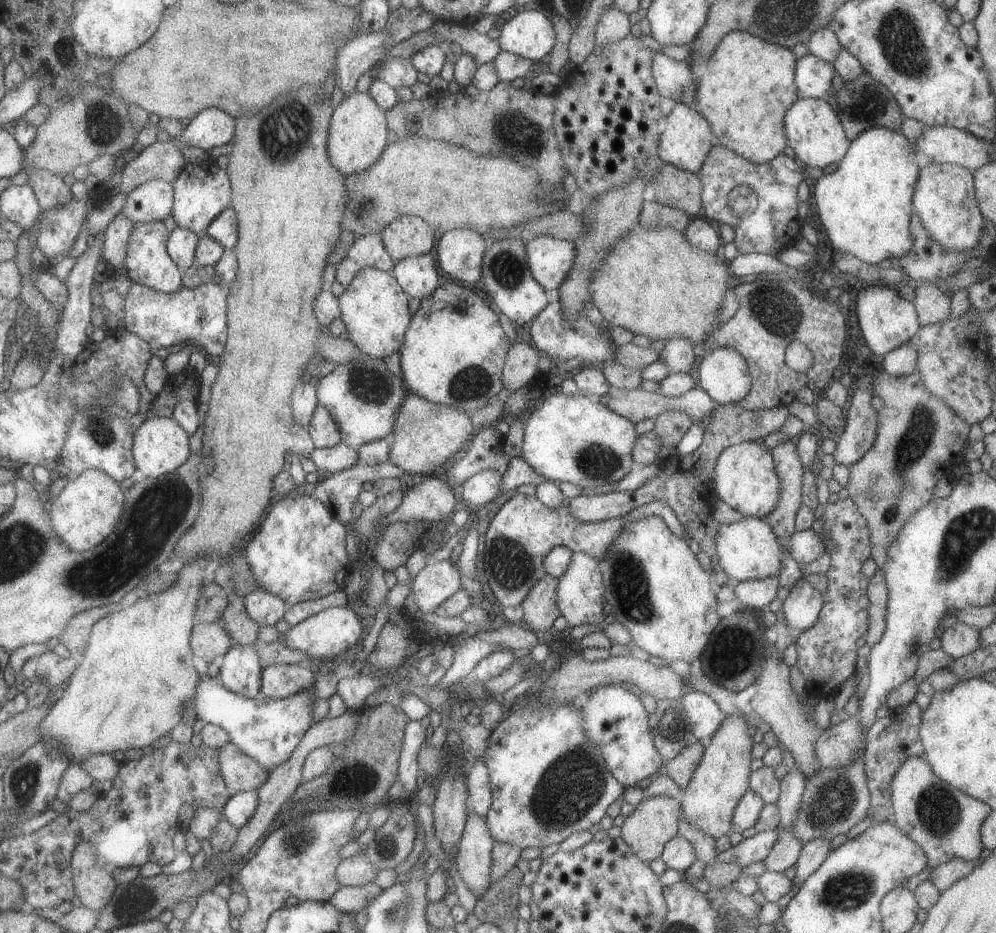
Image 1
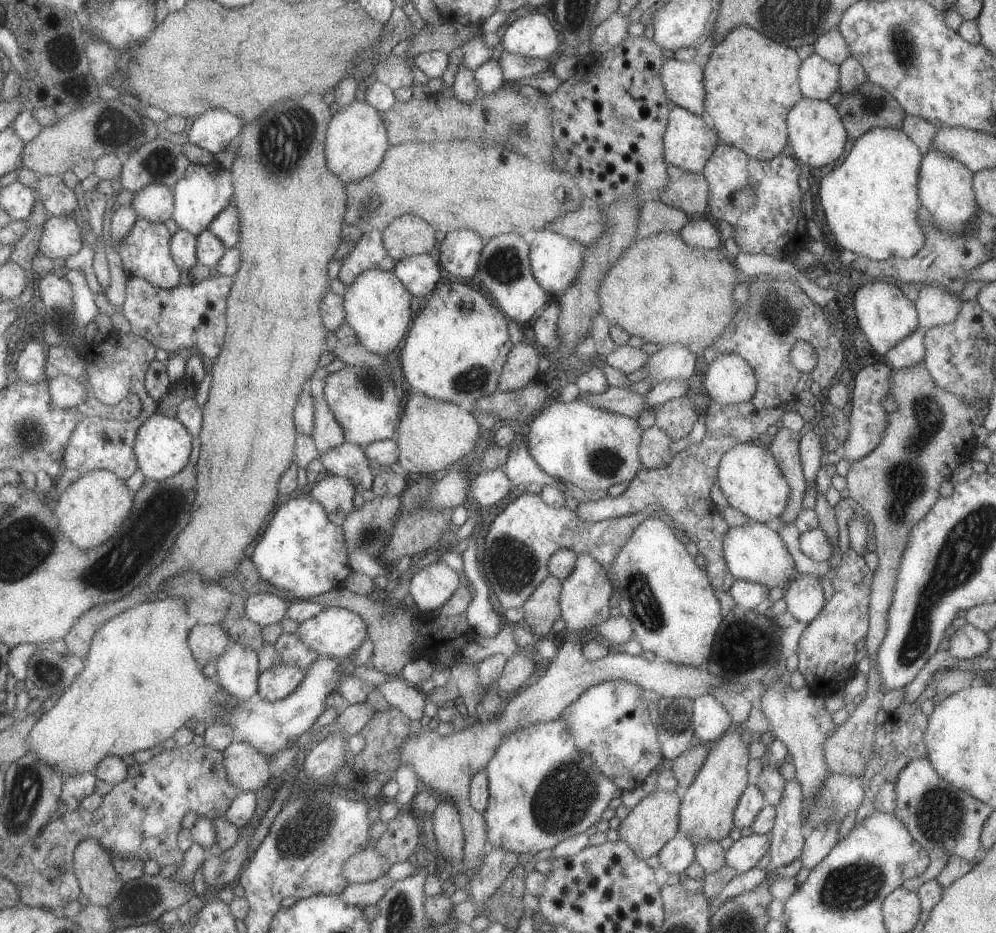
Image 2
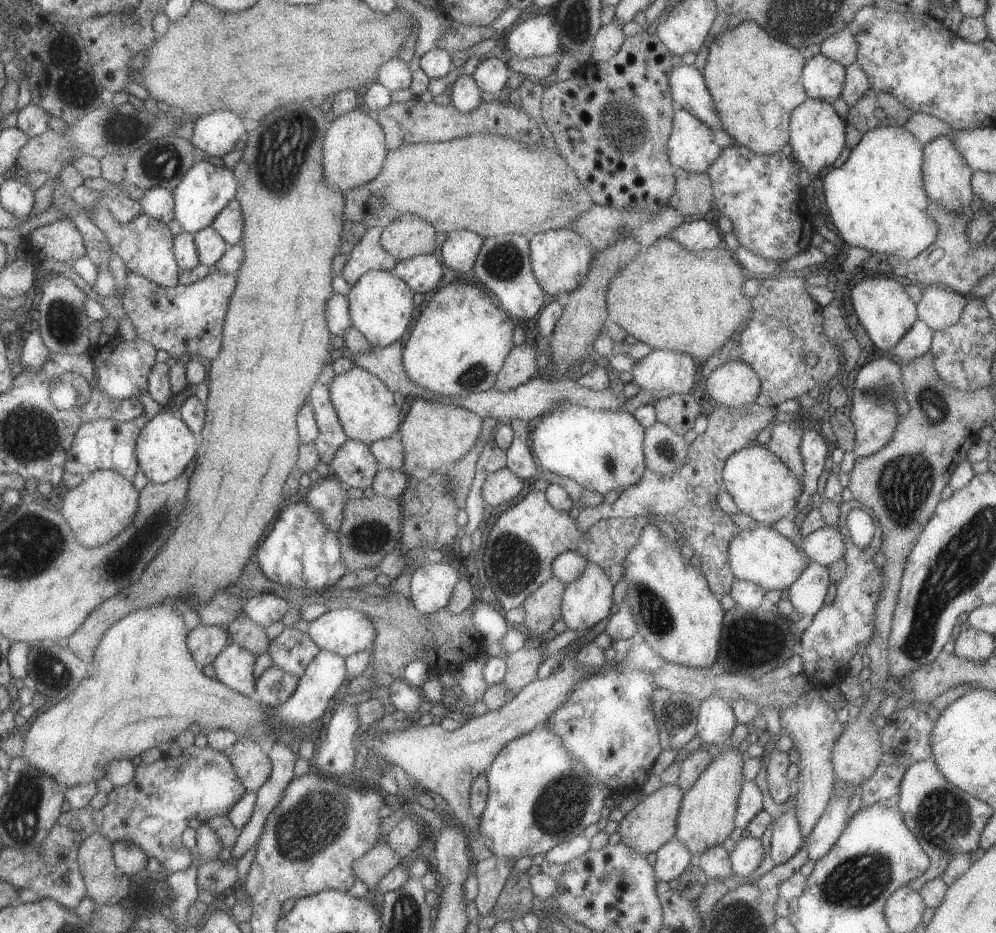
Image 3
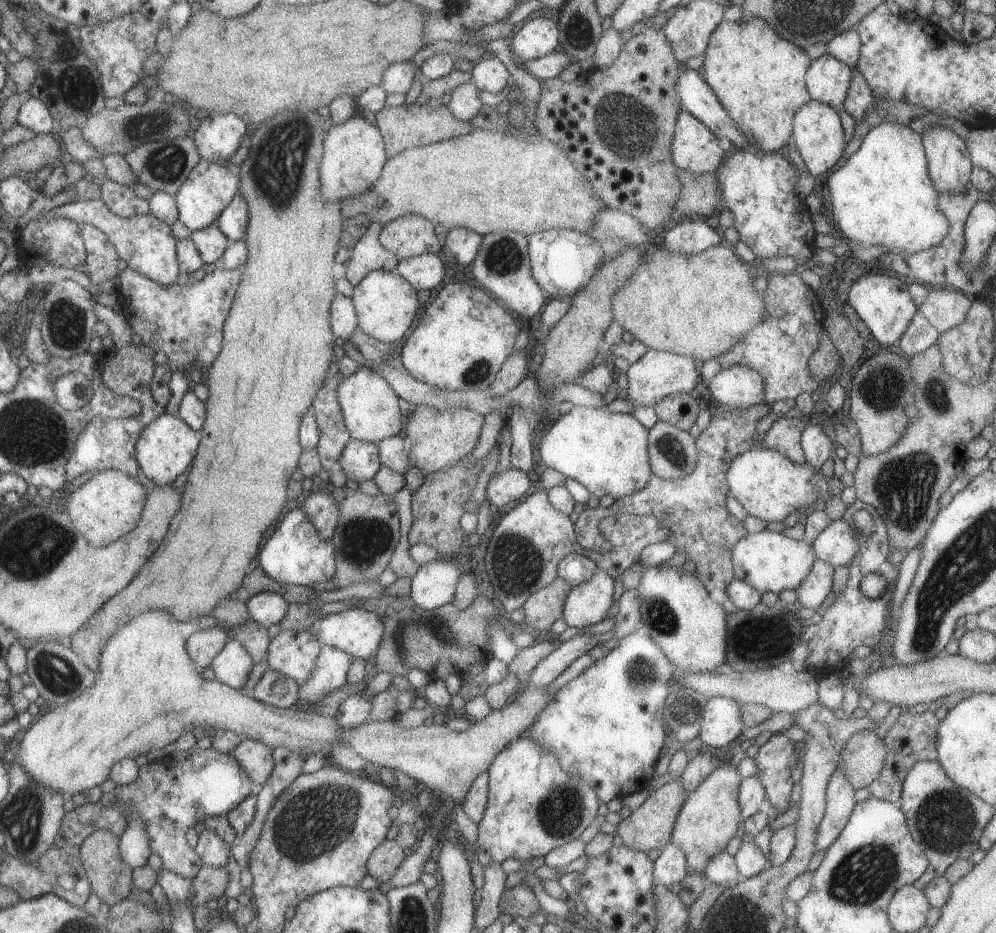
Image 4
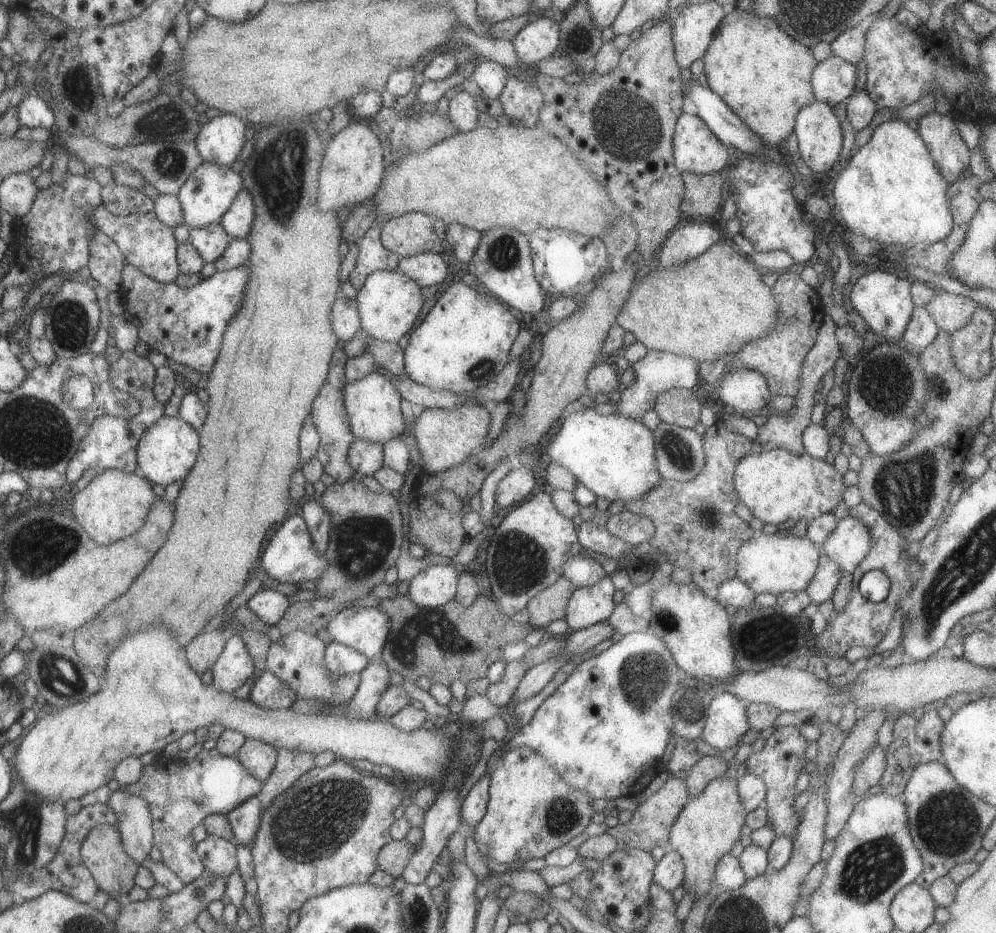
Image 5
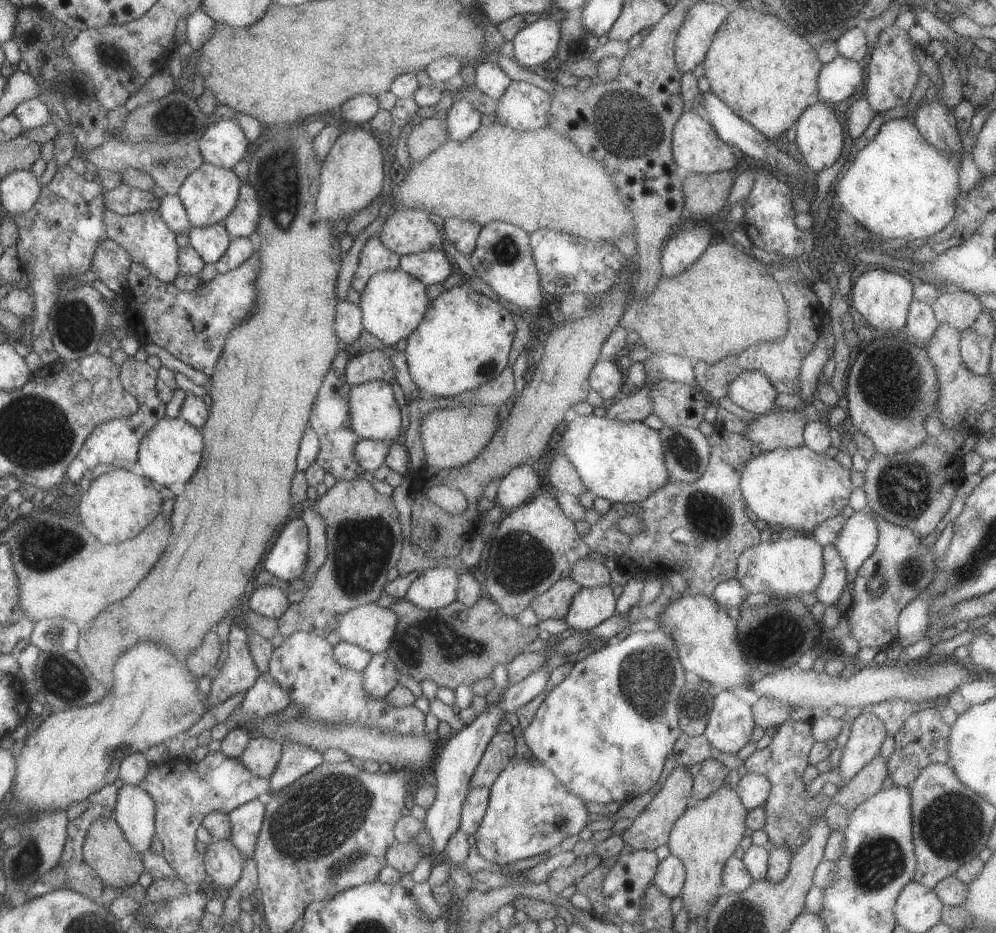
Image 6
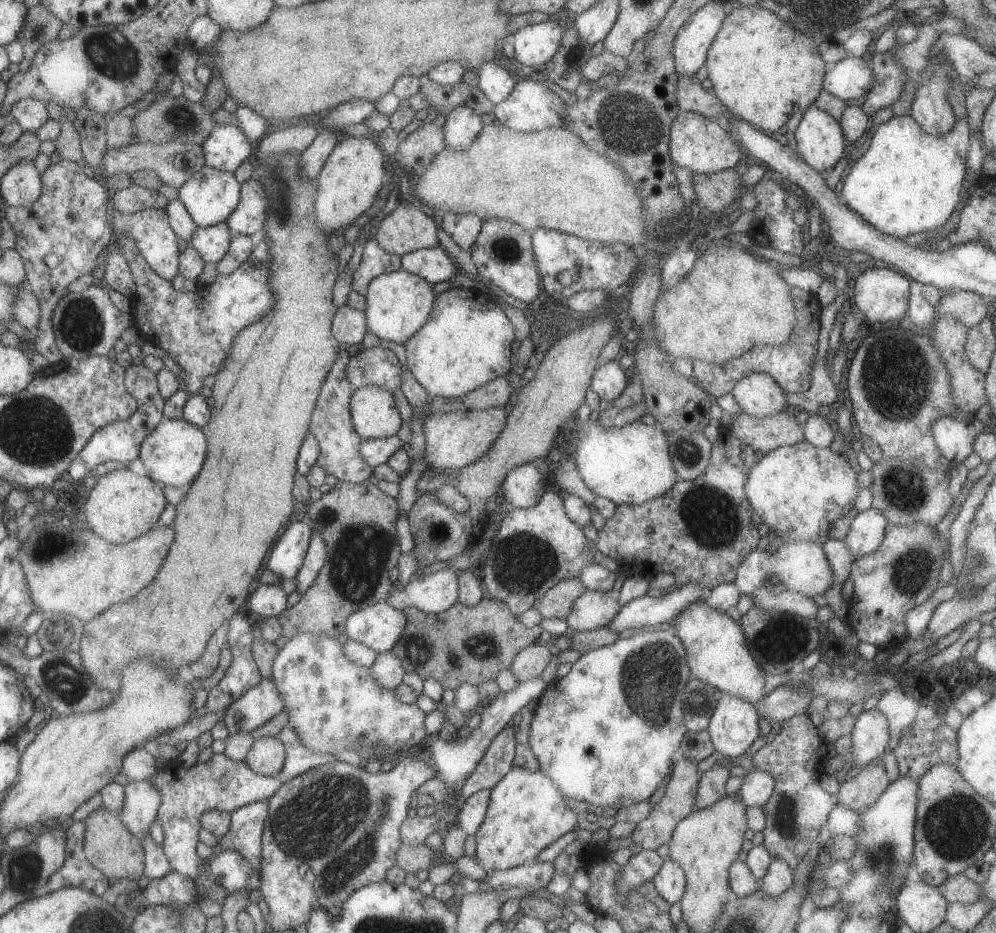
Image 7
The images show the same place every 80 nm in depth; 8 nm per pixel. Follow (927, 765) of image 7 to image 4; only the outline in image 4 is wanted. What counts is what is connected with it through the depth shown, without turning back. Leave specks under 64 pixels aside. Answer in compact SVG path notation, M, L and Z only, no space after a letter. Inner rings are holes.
M913 709L900 710L897 719L890 726L891 728L882 740L886 748L886 757L884 758L884 765L881 772L873 782L870 782L865 787L871 792L871 796L898 804L900 790L909 769L917 761L936 760L936 728L939 721L933 713L934 709L924 711L922 714L916 714Z

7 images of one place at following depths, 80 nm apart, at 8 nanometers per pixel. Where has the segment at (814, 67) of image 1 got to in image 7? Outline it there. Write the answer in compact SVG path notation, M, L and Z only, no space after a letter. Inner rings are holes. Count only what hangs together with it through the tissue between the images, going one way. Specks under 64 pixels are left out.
M849 56L828 66L822 88L841 100L857 100L867 94L873 81L868 61Z

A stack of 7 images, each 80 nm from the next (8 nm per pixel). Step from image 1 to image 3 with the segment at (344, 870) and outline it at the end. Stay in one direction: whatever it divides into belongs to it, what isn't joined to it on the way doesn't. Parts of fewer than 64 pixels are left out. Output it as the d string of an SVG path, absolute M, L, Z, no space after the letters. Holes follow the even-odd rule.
M385 838L376 842L363 856L360 856L352 864L352 871L359 879L364 882L371 890L393 867L401 862L401 858L385 842Z

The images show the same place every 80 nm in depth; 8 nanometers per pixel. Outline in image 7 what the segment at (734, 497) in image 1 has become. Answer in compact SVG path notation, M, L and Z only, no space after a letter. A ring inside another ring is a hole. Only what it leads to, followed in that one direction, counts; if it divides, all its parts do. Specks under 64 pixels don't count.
M807 441L783 445L756 461L748 472L744 491L752 510L784 542L823 544L831 524L845 516L861 488L846 456L829 447L817 448Z

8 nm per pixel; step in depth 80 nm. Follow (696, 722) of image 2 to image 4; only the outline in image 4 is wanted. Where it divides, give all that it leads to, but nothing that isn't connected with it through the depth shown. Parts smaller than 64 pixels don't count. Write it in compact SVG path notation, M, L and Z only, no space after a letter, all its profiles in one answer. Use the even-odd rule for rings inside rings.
M727 697L708 699L700 721L697 735L712 751L723 752L732 748L744 728L740 703Z

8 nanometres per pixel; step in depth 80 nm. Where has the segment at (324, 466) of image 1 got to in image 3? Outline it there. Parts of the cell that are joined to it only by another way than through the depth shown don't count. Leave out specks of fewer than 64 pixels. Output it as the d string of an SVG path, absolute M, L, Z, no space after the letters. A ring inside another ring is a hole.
M347 439L333 455L329 465L330 475L339 478L348 490L364 490L372 486L372 480L379 469L368 444Z

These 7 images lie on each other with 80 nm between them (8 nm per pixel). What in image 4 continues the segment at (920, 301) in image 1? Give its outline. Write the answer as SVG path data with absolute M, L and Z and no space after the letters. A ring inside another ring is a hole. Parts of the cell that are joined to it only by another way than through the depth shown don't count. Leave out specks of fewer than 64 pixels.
M947 286L929 287L928 297L918 306L918 311L938 333L942 333L957 326L966 317L973 299Z

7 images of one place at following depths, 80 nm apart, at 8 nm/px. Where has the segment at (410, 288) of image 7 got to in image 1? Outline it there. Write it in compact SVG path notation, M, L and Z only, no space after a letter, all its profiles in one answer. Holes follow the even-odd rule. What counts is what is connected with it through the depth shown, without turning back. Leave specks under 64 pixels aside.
M371 267L356 272L338 296L340 319L347 329L347 340L356 344L367 357L382 359L392 352L397 353L411 318L407 309L408 299L391 272Z

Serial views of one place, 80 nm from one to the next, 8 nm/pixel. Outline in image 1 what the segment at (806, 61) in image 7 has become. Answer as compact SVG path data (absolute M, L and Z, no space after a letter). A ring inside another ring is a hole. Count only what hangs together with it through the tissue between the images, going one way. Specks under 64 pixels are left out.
M731 31L728 32L717 44L715 50L710 54L706 60L705 72L699 76L699 81L696 84L696 102L697 105L694 109L702 114L706 121L710 124L715 143L732 150L742 156L745 160L751 161L752 163L766 163L772 158L775 158L779 153L782 152L786 146L786 134L784 131L784 114L785 111L798 99L796 95L796 86L794 83L794 70L796 65L795 55L791 49L782 46L775 46L770 42L765 42L762 38L752 35L750 32L745 31Z

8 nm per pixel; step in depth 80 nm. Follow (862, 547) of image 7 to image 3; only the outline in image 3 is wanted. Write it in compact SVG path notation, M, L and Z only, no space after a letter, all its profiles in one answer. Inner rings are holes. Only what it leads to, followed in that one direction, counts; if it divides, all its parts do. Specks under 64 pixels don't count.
M838 525L825 526L802 538L801 548L810 561L828 567L844 557L844 536Z

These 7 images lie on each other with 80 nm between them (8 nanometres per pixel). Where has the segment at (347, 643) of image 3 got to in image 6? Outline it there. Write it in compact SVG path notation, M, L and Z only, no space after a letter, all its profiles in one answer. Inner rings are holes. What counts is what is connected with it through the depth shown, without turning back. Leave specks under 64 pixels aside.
M369 603L344 612L335 632L341 640L356 644L373 656L391 644L396 624L397 617L391 609Z

